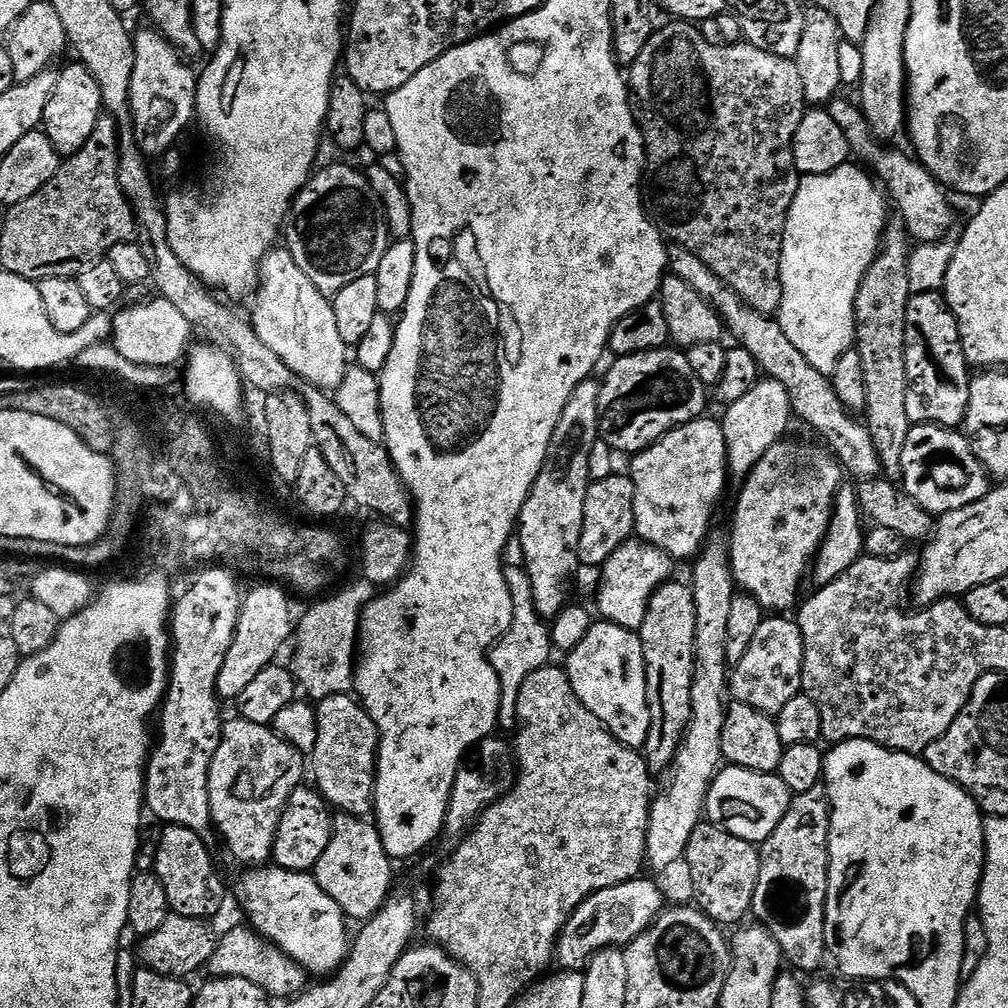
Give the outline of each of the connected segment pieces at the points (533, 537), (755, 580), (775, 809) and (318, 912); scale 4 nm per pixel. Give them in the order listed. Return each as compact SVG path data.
M589 378L580 383L574 394L570 394L570 402L566 402L566 410L562 410L562 418L558 418L546 462L520 511L518 540L520 536L520 552L524 555L524 568L528 571L526 582L533 588L534 606L545 622L555 620L557 614L568 607L572 575L576 568L581 567L576 551L582 538L582 514L590 483L590 450L600 439L600 385L599 379Z
M785 438L779 444L770 446L766 454L754 466L754 470L749 472L743 481L744 489L740 492L740 497L736 500L736 513L732 516L732 540L730 539L730 555L732 557L732 579L736 581L737 589L743 590L747 595L753 596L765 610L771 610L776 614L787 613L787 608L795 609L800 596L800 583L806 580L810 569L816 559L816 553L820 550L820 545L824 543L824 535L828 532L828 527L832 521L832 507L836 501L836 495L841 484L845 483L846 473L840 467L840 461L832 454L827 447L819 448L816 444L803 444L800 440Z
M731 766L721 767L708 791L706 816L711 823L720 825L738 838L759 845L772 836L782 822L793 793L777 773L750 771Z
M252 866L240 876L240 881L236 884L236 900L244 907L244 912L248 915L247 923L255 931L259 932L265 940L272 941L276 947L291 959L304 968L305 973L316 975L316 978L328 978L340 971L344 965L344 959L348 957L350 947L350 932L348 927L350 921L345 916L342 906L318 886L315 875L307 872L291 872L285 868L275 866Z

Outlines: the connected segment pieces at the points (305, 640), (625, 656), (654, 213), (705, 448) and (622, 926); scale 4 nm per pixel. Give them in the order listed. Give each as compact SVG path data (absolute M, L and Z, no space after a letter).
M357 578L353 584L346 585L341 592L335 592L328 594L333 594L333 596L325 595L323 598L320 598L325 598L325 600L318 601L301 620L299 617L298 623L294 628L294 644L296 640L296 649L292 652L290 671L296 678L299 691L312 702L319 702L331 696L343 696L353 691L356 665L358 663L360 615L364 612L365 605L372 601L374 585L368 580Z
M607 622L593 623L586 638L582 638L582 642L578 642L578 646L567 653L566 660L570 686L574 694L578 694L582 706L586 706L586 710L590 710L590 714L594 714L598 722L608 727L608 732L615 740L622 742L627 748L643 749L650 734L650 706L646 702L646 662L639 635L635 631Z
M668 22L665 28L657 27L652 37L642 47L641 54L633 62L626 76L630 89L630 103L636 114L636 124L644 139L646 161L646 207L660 233L673 245L684 247L696 258L700 258L726 284L743 298L744 303L758 312L776 314L782 302L782 278L780 277L780 255L784 249L784 227L790 214L790 206L800 189L802 173L794 162L794 134L806 111L802 90L802 78L798 74L795 59L787 60L775 56L747 42L717 42L707 40L692 22Z
M701 418L691 420L681 428L670 430L658 442L631 457L630 475L634 482L635 535L647 544L665 551L676 562L691 561L700 555L700 549L709 539L712 528L712 511L724 496L724 487L730 481L728 451L724 437L724 425L719 419Z
M644 879L627 880L618 886L598 890L574 910L556 940L554 960L561 969L579 972L587 968L595 952L601 952L604 948L627 946L660 917L666 908L664 896L654 881Z

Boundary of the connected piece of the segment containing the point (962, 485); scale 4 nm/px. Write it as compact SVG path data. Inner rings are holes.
M914 424L910 438L906 438L906 450L902 450L902 487L927 512L943 514L970 506L970 502L978 502L978 498L985 496L989 490L990 477L983 462L974 454L972 441L963 431L944 428L941 424Z

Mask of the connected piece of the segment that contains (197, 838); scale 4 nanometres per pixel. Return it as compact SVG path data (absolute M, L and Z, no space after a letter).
M177 824L165 827L156 844L156 877L166 886L169 909L177 916L213 918L224 904L224 884L216 873L216 864L208 853L205 837Z

